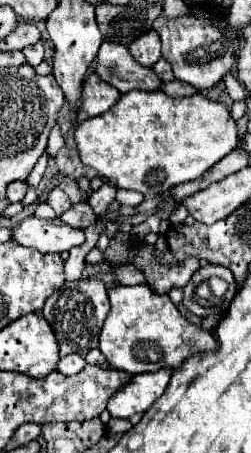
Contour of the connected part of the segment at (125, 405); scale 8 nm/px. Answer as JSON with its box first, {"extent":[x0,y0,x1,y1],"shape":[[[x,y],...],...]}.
{"extent":[109,370,171,418],"shape":[[[157,370],[131,376],[129,382],[109,398],[109,414],[113,418],[131,418],[137,412],[147,412],[149,406],[165,392],[169,378],[171,370]]]}

